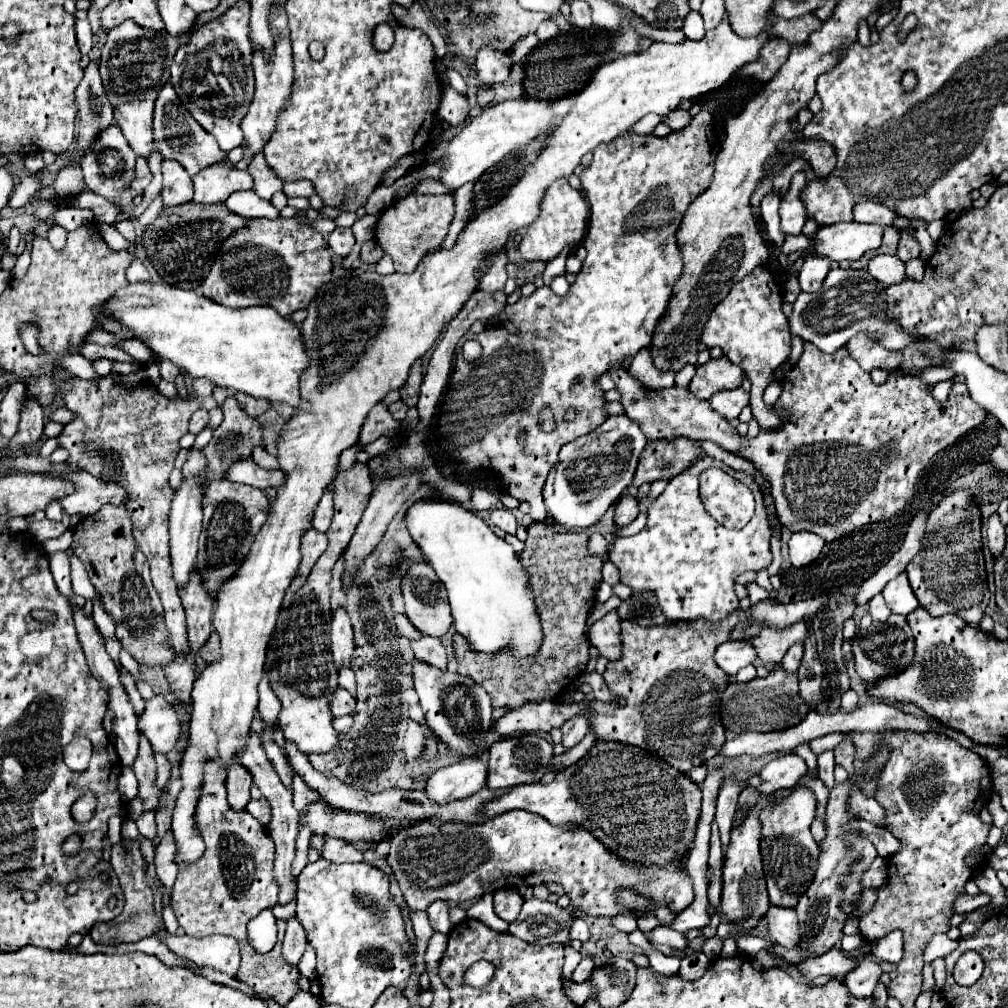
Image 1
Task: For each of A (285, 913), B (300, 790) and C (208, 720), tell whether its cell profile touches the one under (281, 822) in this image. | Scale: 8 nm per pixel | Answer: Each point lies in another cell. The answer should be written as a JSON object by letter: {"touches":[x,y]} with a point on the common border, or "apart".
{"A":{"touches":[286,903]},"B":{"touches":[293,803]},"C":{"touches":[244,748]}}

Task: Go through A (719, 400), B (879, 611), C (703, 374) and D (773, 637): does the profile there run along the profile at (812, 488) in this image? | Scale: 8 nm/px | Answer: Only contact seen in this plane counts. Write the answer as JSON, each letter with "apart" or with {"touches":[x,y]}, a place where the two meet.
{"A":{"touches":[718,412]},"B":"apart","C":{"touches":[696,396]},"D":"apart"}

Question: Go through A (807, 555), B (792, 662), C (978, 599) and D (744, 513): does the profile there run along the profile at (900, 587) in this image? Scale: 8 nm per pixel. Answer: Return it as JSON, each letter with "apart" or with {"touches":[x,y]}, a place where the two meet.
{"A":"apart","B":"apart","C":{"touches":[912,588]},"D":"apart"}

